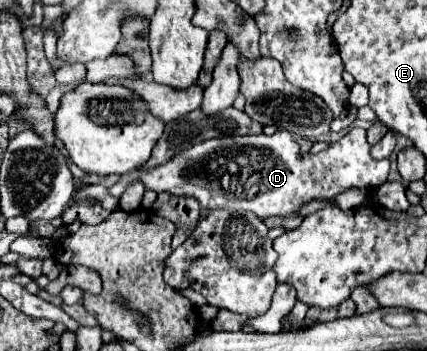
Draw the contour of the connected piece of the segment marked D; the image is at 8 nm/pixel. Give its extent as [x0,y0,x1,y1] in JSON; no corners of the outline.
[108,129,390,219]

